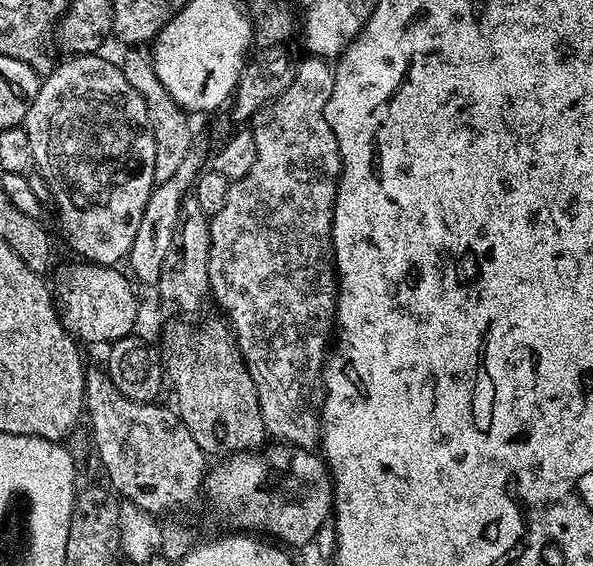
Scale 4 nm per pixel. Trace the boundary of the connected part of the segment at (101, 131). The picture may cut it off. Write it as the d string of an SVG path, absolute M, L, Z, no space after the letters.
M74 54L61 64L62 61L45 73L24 121L28 142L32 142L34 168L72 203L95 204L102 200L106 204L106 232L102 232L102 240L82 240L73 251L79 257L92 258L95 264L114 266L119 263L117 260L125 261L129 257L136 230L140 230L140 218L144 218L148 198L156 187L156 138L152 134L148 106L128 86L121 67L115 61L113 64L105 60L102 54Z

